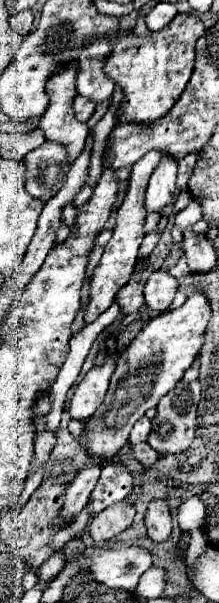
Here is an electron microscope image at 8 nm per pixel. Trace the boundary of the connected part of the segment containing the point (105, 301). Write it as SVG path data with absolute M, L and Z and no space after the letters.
M148 151L142 159L138 159L132 165L124 201L116 211L116 225L112 229L112 239L108 241L108 245L104 249L104 255L102 255L98 267L94 269L94 275L92 275L92 281L90 281L90 305L86 309L86 323L92 323L102 311L106 311L110 307L110 303L116 297L116 293L120 291L120 287L124 283L128 283L132 273L134 273L134 267L136 267L136 261L138 261L138 247L144 239L144 231L142 231L142 225L144 225L144 219L146 219L146 215L144 215L144 191L146 191L148 179L150 179L152 171L158 167L160 159L162 159L160 151Z

